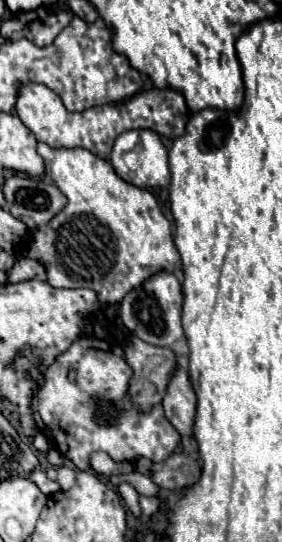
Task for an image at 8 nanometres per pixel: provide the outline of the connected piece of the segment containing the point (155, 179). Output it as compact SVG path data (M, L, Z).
M131 129L131 131L121 133L113 145L111 165L121 179L137 187L163 187L171 179L169 163L167 163L167 149L161 143L161 137L151 129Z

